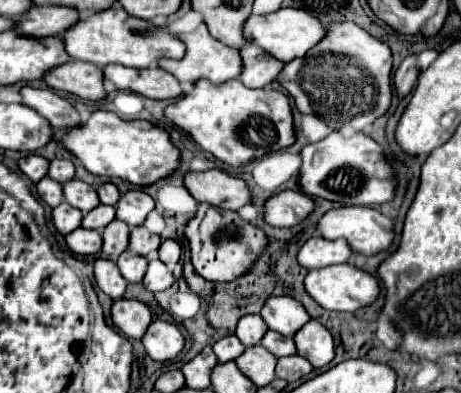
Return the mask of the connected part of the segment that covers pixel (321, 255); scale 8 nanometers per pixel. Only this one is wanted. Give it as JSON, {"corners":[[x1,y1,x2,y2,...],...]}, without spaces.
{"corners":[[324,237,308,239,298,251,298,263,306,269,318,269,334,263,346,263,350,257,350,247,346,241,328,241]]}

